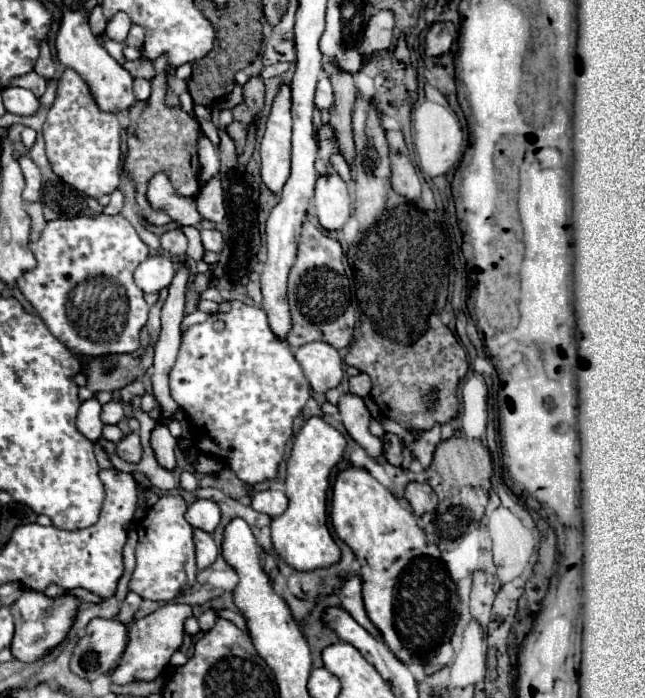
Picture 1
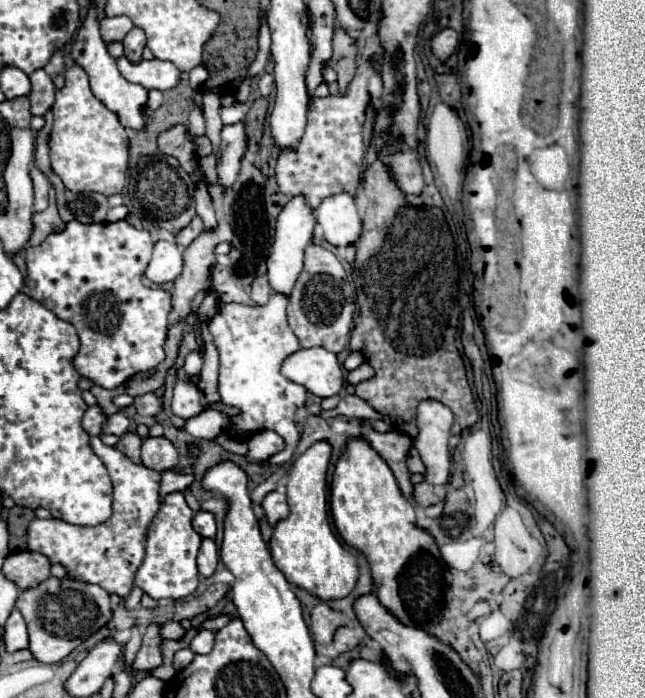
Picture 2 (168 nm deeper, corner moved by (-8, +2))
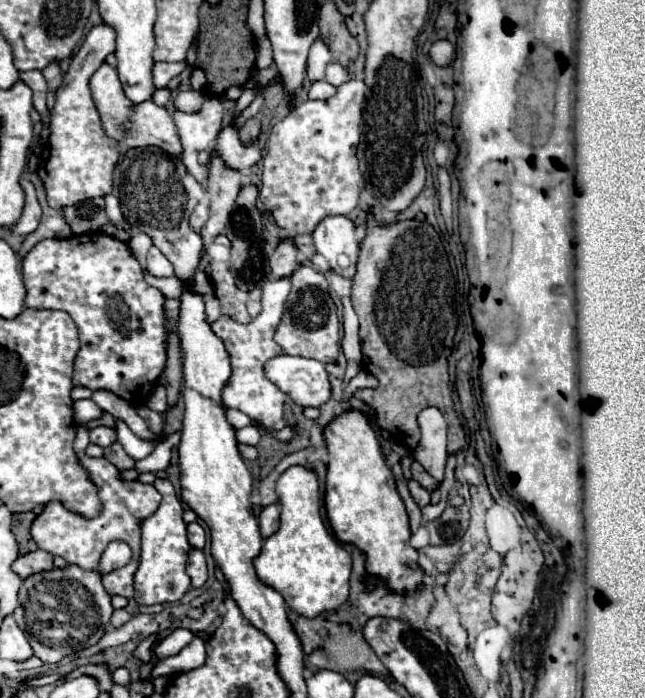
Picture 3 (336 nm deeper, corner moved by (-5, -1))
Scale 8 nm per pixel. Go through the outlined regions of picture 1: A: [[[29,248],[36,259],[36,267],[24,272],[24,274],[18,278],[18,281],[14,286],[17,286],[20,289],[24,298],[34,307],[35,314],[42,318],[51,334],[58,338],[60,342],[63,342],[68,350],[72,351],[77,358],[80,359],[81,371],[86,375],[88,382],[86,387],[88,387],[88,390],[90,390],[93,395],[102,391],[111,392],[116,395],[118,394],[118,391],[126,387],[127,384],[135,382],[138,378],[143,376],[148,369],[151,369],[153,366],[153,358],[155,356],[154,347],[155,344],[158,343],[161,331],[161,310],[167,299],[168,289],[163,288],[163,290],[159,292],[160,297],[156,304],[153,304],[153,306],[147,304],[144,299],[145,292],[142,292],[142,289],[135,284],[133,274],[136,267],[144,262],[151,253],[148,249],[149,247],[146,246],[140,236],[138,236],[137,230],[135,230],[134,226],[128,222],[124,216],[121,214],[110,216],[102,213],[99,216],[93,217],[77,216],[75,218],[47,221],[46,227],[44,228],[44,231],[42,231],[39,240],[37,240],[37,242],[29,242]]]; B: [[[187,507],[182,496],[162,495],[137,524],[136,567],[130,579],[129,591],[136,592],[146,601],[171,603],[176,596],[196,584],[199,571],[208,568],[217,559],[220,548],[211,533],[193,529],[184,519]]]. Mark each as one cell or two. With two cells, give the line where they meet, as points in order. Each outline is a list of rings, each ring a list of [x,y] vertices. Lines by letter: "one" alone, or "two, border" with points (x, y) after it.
A: two, border (151, 306), (148, 318), (139, 333), (140, 345), (136, 351), (88, 357), (80, 360)
B: two, border (194, 529), (192, 540), (195, 563), (199, 570)

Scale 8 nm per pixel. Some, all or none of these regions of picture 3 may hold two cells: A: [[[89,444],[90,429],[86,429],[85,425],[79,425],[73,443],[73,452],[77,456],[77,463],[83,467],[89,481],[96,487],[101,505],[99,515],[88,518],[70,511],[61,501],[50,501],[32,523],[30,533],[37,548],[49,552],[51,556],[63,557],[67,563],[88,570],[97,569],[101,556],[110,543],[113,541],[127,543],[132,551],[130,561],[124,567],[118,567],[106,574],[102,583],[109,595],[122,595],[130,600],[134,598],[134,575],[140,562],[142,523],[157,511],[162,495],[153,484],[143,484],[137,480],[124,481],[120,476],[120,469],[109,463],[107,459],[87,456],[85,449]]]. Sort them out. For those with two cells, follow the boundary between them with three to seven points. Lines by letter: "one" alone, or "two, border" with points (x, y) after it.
A: one

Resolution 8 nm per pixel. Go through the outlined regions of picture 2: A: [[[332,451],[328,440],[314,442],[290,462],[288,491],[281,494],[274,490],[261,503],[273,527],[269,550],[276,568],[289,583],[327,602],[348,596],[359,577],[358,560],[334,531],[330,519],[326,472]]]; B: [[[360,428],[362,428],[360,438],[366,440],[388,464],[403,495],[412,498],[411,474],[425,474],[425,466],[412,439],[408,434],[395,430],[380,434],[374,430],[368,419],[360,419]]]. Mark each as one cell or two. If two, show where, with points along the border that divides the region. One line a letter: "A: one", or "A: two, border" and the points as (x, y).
A: two, border (285, 493), (288, 512), (285, 517), (272, 526)
B: two, border (412, 442), (405, 459), (405, 464), (412, 473)

